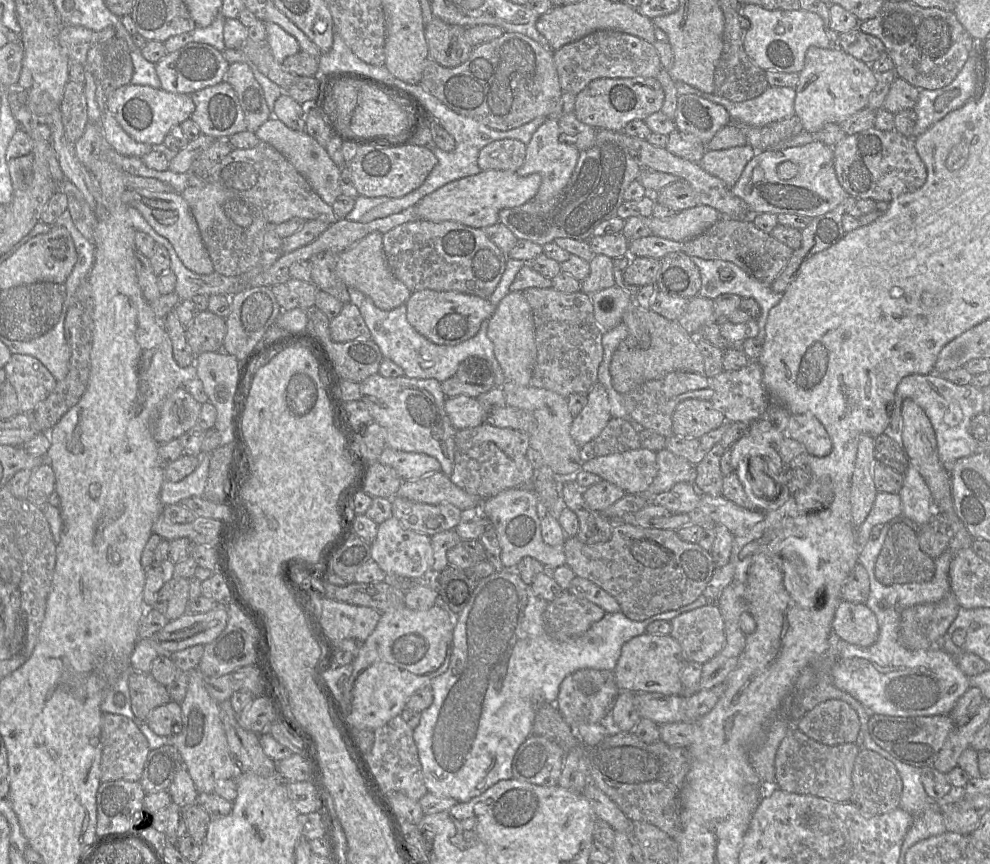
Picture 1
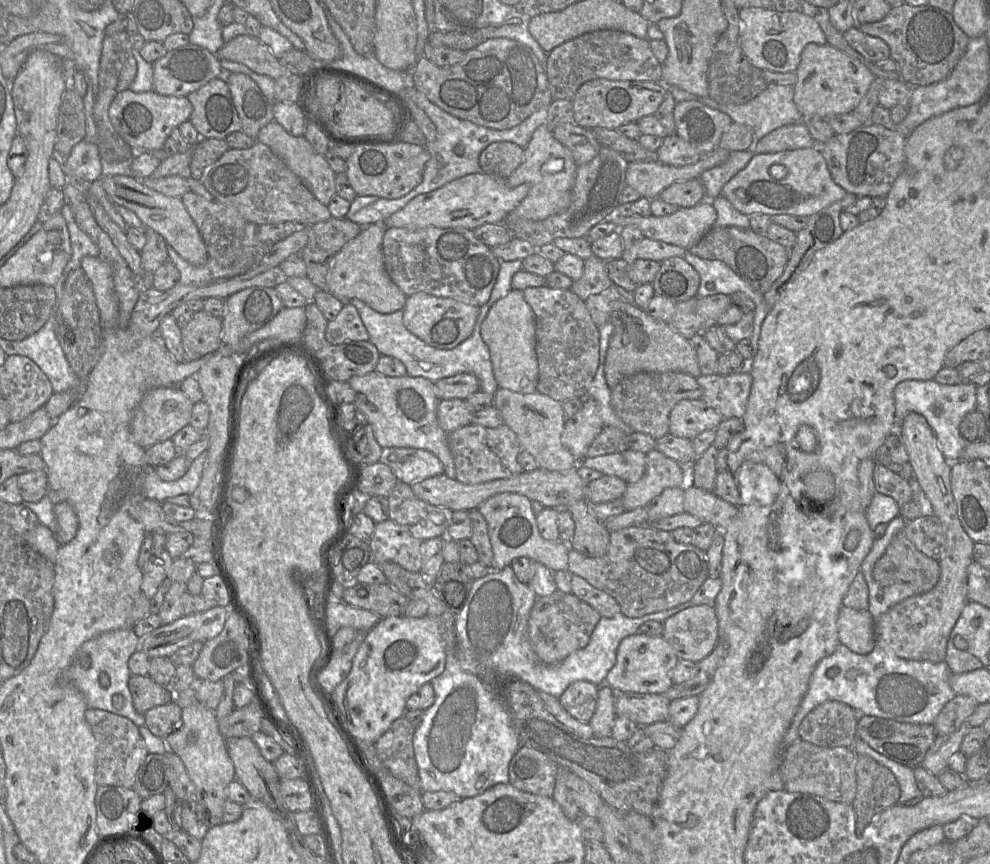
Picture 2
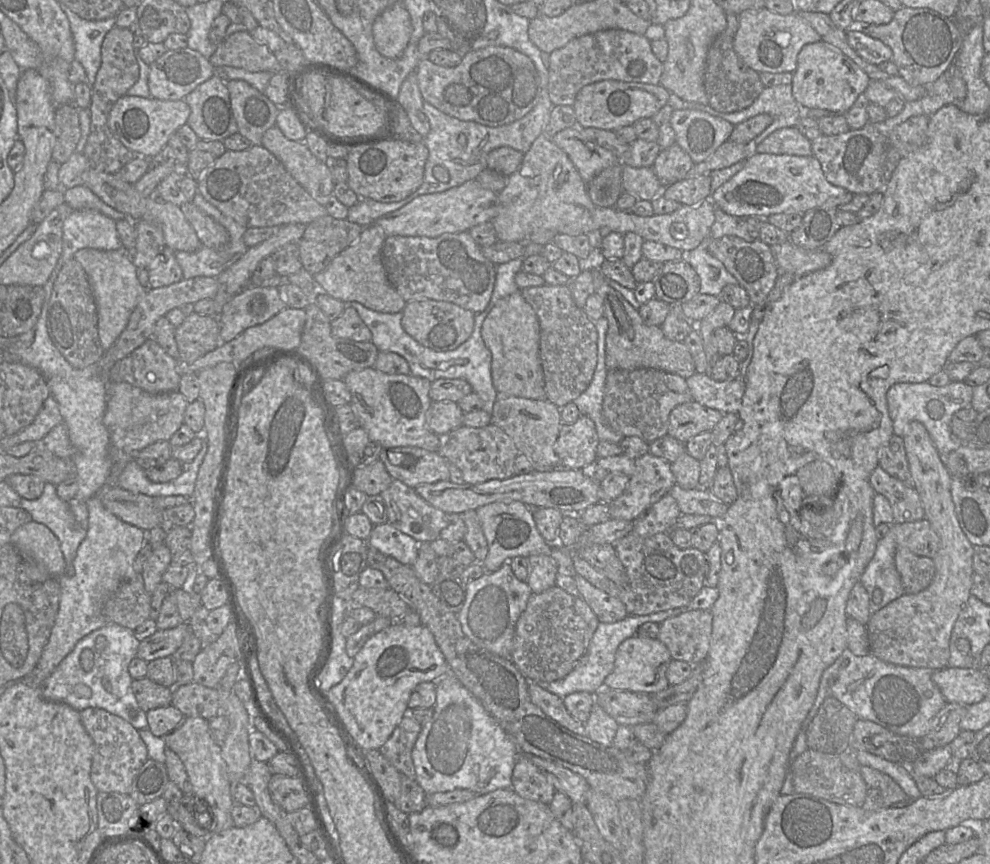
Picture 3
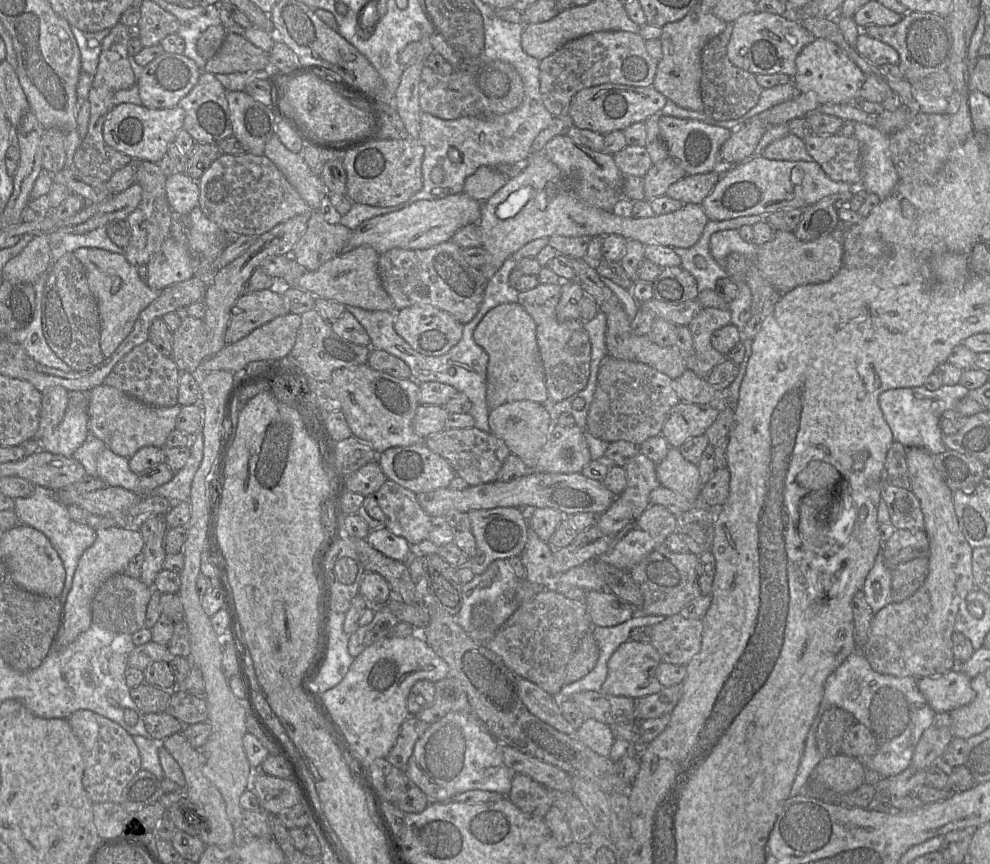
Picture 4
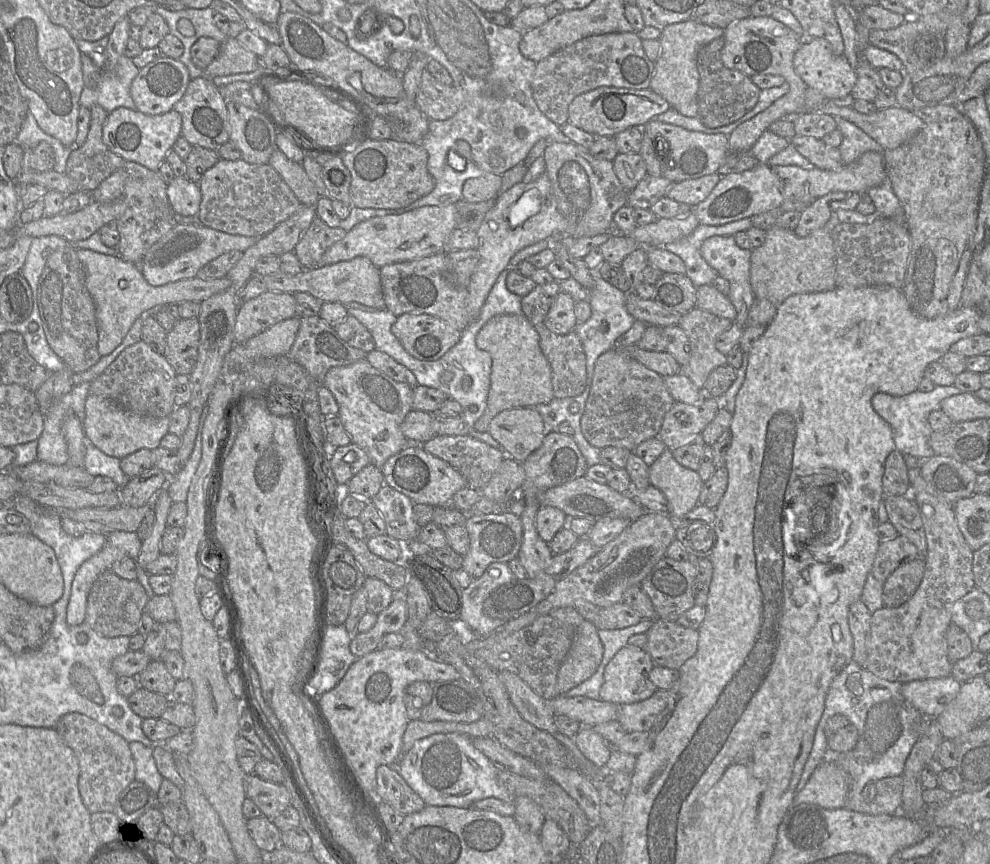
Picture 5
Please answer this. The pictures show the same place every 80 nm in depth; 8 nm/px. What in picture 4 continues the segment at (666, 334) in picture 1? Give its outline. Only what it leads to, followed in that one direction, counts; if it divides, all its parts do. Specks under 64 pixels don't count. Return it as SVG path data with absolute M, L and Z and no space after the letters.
M571 259L571 266L575 272L575 280L582 286L585 294L596 302L607 319L606 348L608 356L640 362L651 366L657 371L675 380L686 370L686 364L675 346L660 347L652 342L648 335L637 335L632 327L631 321L622 305L620 299L603 283L595 268L588 265L584 260Z

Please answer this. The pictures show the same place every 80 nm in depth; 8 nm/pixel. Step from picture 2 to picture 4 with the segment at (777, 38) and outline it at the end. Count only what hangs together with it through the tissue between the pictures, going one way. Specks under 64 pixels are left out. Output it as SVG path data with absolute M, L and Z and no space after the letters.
M756 11L743 14L732 23L727 57L735 66L754 75L783 73L793 79L796 74L797 55L814 39L815 37L799 22L782 15Z

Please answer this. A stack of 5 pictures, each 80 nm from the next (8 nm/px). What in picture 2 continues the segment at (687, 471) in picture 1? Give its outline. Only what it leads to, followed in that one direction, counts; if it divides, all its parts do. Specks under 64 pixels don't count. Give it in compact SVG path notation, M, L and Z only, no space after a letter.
M657 451L647 453L646 471L635 483L627 483L621 497L626 511L646 507L665 489L682 487L687 482L687 474L681 464Z

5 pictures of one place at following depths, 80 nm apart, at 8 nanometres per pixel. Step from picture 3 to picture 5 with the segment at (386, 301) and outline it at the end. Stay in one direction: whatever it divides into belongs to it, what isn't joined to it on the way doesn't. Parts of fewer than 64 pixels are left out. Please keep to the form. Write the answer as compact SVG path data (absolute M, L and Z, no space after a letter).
M355 257L325 266L304 269L301 273L291 276L281 272L262 277L267 291L295 294L309 293L322 302L338 302L343 305L357 302L377 310L386 309L381 288L379 268L366 257Z

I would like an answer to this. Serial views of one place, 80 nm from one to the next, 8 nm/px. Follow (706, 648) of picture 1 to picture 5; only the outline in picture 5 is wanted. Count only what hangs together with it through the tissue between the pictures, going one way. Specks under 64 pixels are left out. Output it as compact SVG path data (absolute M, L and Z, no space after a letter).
M655 619L646 634L645 651L654 666L679 670L697 651L698 630L683 627L676 621Z

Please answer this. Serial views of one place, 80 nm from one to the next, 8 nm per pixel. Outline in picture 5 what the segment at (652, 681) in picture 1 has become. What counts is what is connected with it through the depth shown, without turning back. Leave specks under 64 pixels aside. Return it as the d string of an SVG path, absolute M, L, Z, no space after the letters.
M622 647L606 665L601 700L624 705L648 699L658 690L649 677L653 667L644 649Z

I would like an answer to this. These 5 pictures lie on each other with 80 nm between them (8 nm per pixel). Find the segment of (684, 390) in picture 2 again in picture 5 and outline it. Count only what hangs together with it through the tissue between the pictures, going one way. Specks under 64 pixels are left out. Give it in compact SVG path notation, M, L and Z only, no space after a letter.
M613 348L596 360L581 431L588 443L597 448L613 446L633 451L643 441L658 437L664 416L674 403L664 377Z

